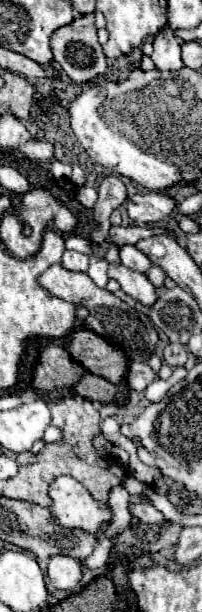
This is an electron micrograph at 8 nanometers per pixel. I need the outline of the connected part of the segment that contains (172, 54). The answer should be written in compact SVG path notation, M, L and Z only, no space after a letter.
M163 28L155 40L153 40L153 54L151 60L155 62L157 70L181 70L183 62L181 62L181 44L179 40L173 36L171 28Z

